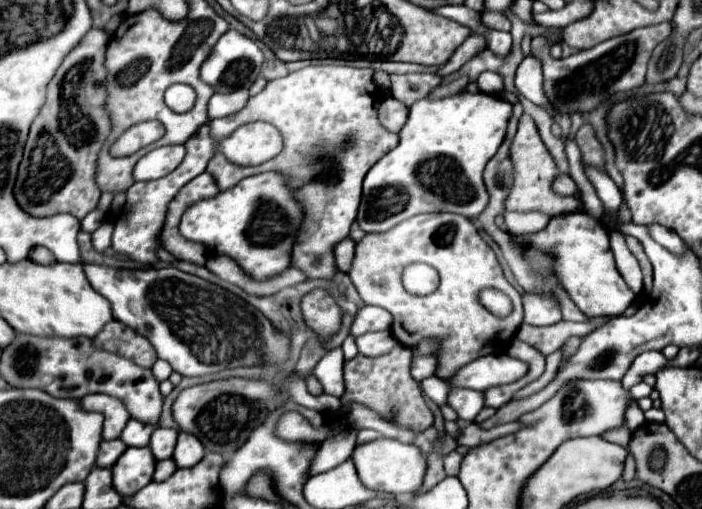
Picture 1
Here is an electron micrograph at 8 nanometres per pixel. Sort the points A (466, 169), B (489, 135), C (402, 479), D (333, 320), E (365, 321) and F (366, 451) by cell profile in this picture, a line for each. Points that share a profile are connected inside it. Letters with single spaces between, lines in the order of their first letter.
A B
C F
D
E

